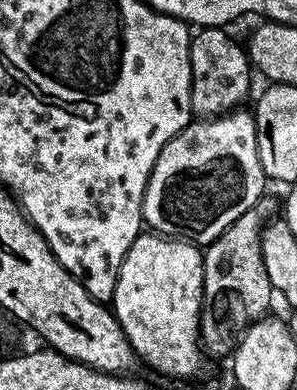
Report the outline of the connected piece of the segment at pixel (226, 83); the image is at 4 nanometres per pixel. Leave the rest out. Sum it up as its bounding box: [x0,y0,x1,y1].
[191,27,253,117]

